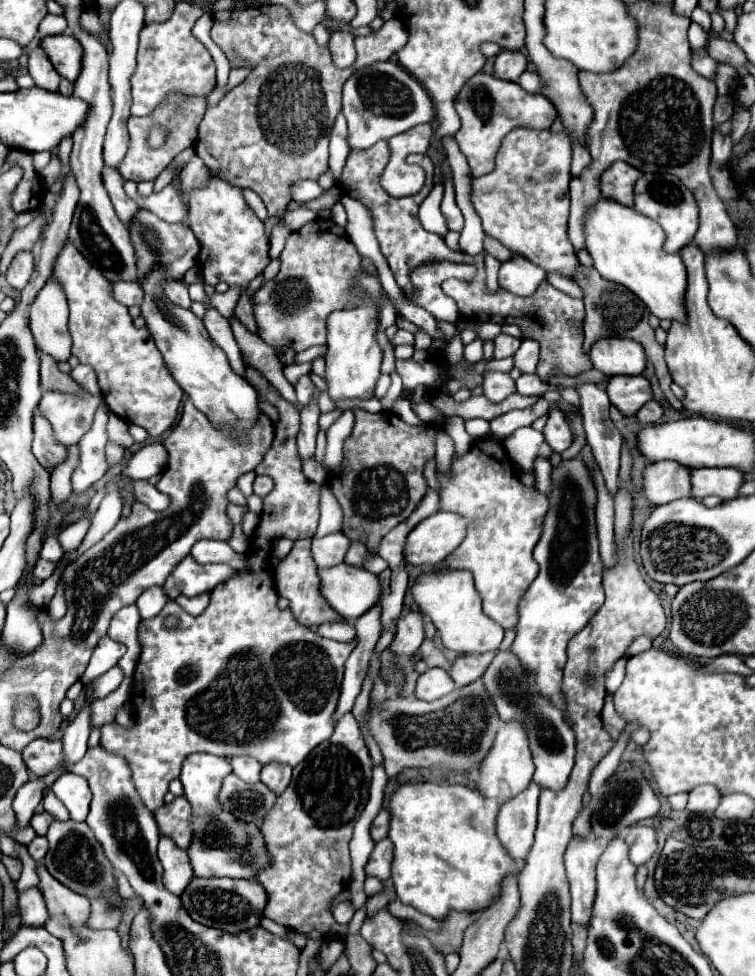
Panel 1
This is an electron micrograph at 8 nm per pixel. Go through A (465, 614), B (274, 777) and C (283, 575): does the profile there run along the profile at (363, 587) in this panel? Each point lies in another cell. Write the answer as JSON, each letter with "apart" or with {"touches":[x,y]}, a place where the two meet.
{"A":"apart","B":"apart","C":{"touches":[325,598]}}

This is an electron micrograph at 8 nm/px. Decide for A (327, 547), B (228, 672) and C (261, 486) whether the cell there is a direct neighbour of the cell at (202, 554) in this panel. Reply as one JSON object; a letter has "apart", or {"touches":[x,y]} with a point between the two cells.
{"A":"apart","B":{"touches":[247,562]},"C":"apart"}

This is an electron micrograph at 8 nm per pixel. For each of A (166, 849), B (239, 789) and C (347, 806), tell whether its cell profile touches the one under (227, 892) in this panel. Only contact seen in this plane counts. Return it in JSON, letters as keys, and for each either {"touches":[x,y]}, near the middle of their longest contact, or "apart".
{"A":{"touches":[187,885]},"B":"apart","C":{"touches":[266,894]}}

